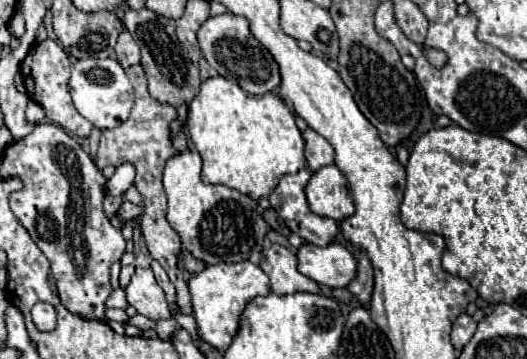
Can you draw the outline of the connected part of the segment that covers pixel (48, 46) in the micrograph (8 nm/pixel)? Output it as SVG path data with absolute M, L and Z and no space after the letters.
M42 40L40 44L32 46L28 56L20 64L20 72L22 72L24 84L26 84L26 92L34 102L38 102L44 108L46 118L52 120L54 124L62 126L64 130L68 130L68 132L72 132L80 138L86 138L86 136L90 136L92 124L84 116L80 116L80 112L72 104L72 98L70 98L70 92L68 92L70 70L72 70L72 62L70 62L68 54L64 52L64 48L56 40Z

